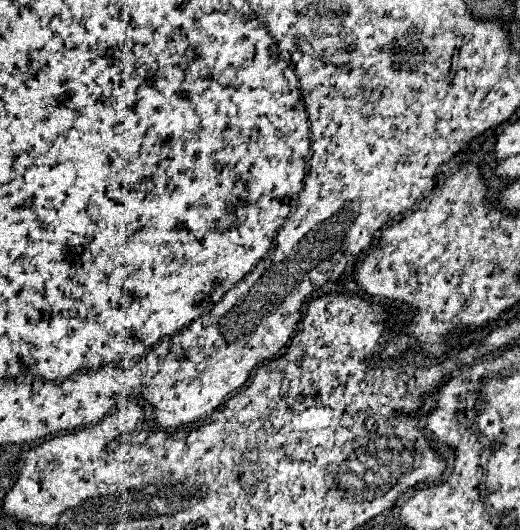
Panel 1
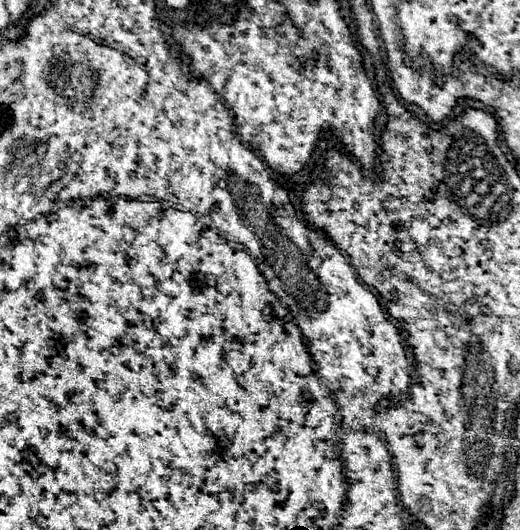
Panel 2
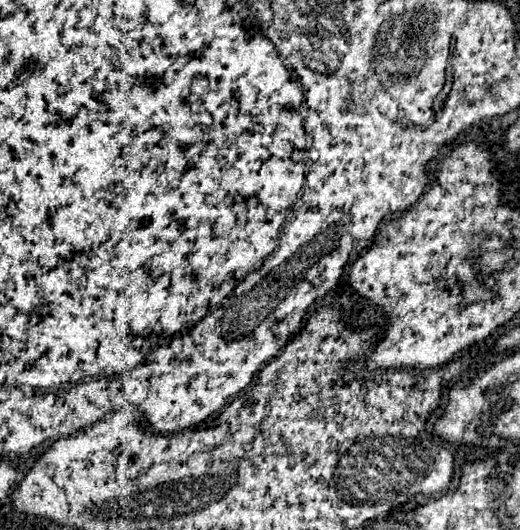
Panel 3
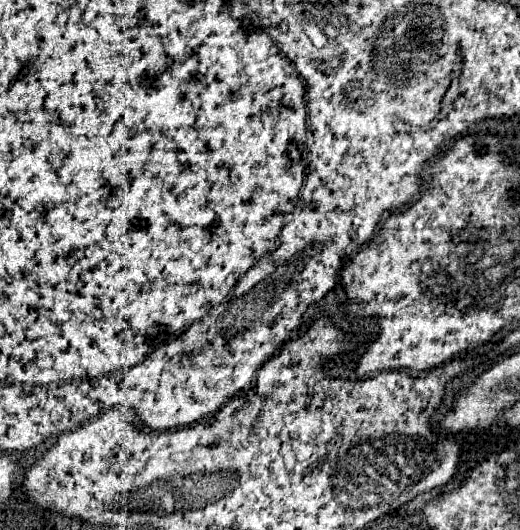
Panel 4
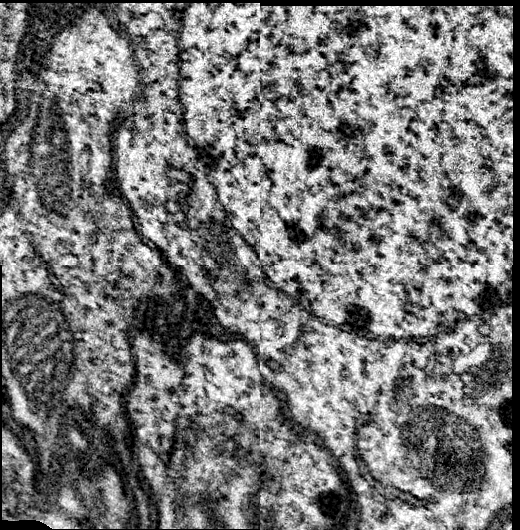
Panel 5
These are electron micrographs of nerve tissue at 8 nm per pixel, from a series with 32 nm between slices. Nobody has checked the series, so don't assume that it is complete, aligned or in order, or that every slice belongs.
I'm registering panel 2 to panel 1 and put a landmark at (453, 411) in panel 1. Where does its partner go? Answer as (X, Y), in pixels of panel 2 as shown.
(428, 96)

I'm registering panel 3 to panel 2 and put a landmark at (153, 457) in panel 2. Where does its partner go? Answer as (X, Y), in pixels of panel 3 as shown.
(56, 190)

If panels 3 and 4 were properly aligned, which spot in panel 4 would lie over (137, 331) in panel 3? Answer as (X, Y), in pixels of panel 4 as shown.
(137, 329)

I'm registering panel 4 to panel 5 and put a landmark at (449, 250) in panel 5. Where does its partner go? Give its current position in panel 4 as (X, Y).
(205, 75)

